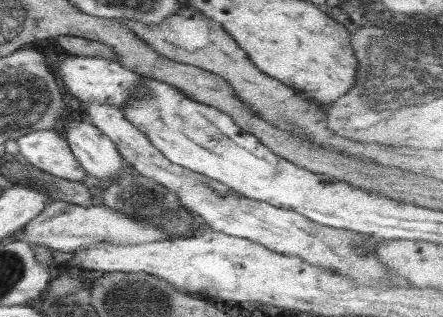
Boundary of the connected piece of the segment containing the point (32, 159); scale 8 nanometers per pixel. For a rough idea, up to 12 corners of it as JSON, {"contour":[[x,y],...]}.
{"contour":[[58,129],[21,135],[25,161],[77,182],[87,175]]}

